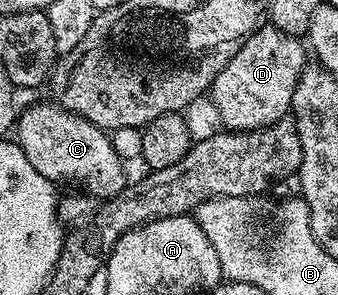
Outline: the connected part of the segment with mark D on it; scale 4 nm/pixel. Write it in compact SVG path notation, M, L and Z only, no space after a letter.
M269 23L250 33L236 46L235 52L211 86L213 109L225 124L222 126L234 133L245 133L248 129L265 129L282 120L290 112L297 80L307 67L306 46Z

